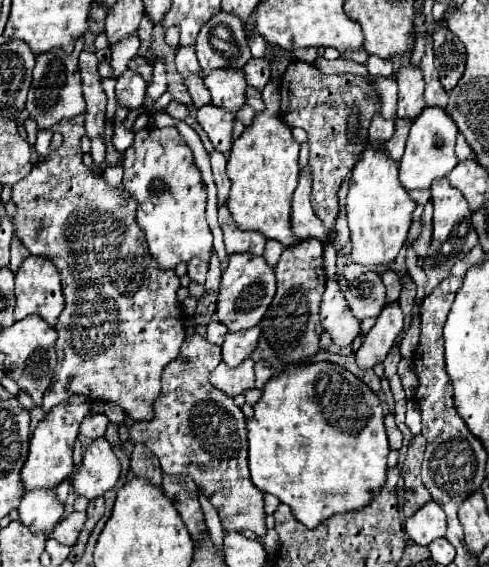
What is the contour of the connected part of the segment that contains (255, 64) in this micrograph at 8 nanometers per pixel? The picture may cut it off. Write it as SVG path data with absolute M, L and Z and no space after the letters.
M250 59L248 65L242 69L246 75L246 81L250 87L262 91L264 85L270 81L270 69L268 69L268 61L264 59Z

